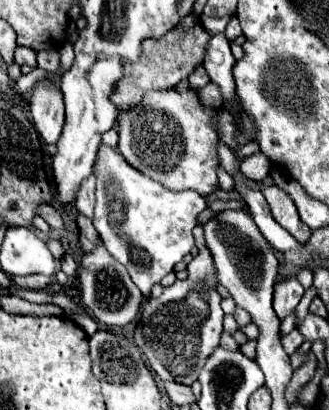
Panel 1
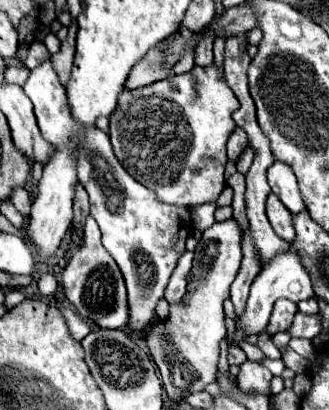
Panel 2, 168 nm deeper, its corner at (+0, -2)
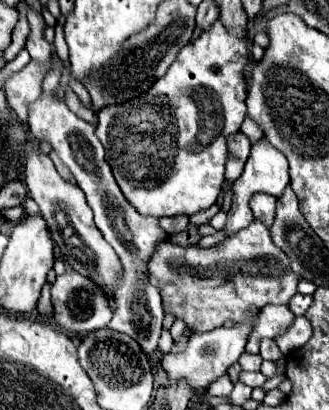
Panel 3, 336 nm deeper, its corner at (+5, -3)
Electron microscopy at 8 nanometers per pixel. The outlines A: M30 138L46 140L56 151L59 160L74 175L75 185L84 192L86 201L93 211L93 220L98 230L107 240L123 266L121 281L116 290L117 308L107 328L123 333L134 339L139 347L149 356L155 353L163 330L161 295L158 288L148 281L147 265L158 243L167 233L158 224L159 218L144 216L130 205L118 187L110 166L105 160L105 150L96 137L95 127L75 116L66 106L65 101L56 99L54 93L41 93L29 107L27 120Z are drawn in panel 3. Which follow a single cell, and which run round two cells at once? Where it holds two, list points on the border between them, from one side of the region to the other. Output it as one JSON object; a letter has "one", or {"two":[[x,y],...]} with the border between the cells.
{"A":"one"}

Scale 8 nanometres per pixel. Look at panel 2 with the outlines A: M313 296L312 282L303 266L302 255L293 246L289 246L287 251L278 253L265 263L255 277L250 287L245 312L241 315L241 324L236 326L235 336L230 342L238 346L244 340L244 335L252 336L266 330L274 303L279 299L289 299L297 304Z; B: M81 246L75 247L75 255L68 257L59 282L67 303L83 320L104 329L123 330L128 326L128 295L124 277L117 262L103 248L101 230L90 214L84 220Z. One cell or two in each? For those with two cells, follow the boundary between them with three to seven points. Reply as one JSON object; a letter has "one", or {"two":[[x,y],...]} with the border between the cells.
{"A":"one","B":"one"}

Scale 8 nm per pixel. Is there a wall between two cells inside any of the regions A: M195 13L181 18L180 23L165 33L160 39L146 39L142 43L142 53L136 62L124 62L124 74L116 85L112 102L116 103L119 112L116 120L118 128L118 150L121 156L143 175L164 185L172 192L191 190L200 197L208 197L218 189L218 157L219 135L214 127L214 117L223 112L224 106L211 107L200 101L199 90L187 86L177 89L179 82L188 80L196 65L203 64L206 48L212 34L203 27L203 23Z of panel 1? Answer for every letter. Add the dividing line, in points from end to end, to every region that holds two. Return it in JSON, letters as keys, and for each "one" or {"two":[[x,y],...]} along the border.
{"A":{"two":[[175,88],[149,90],[138,101],[119,112]]}}

